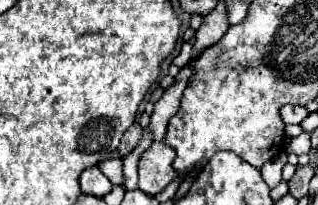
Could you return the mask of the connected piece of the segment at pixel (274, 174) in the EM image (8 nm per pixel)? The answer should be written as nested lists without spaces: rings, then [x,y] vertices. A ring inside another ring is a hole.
[[[282,152],[276,160],[272,162],[266,162],[266,166],[262,166],[262,176],[264,176],[264,182],[274,188],[282,182],[282,168],[286,164],[286,152]]]

